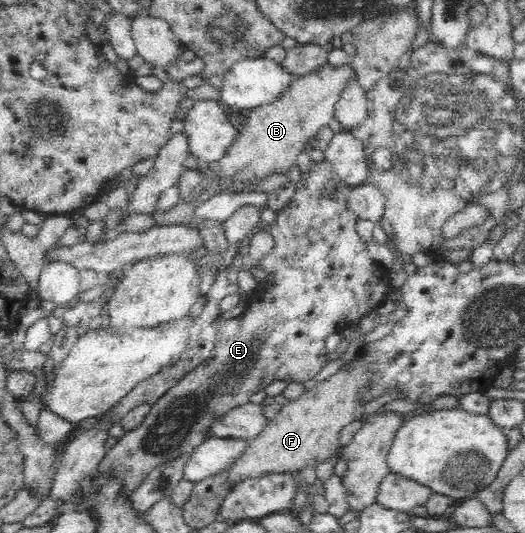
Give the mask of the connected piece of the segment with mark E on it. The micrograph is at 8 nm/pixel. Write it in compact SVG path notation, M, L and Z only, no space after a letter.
M326 159L314 161L308 174L302 176L295 186L296 193L283 209L277 211L276 218L270 224L261 224L253 232L268 231L274 240L272 250L264 258L253 261L248 253L250 238L247 237L239 244L233 258L234 268L243 265L262 267L267 272L267 280L272 288L268 287L266 294L260 294L256 302L246 305L239 316L233 319L218 318L218 338L212 358L205 359L204 364L200 363L194 372L168 390L154 404L139 428L113 441L100 462L97 472L110 472L111 469L116 469L118 473L122 471L122 492L126 496L130 496L160 464L180 457L189 458L200 444L212 437L210 428L213 424L222 420L230 410L250 403L250 396L254 393L265 391L266 386L278 380L288 383L313 380L328 363L325 357L328 352L326 338L368 315L391 292L388 272L370 258L366 243L356 230L358 218L347 204L351 188L336 176L332 163Z

